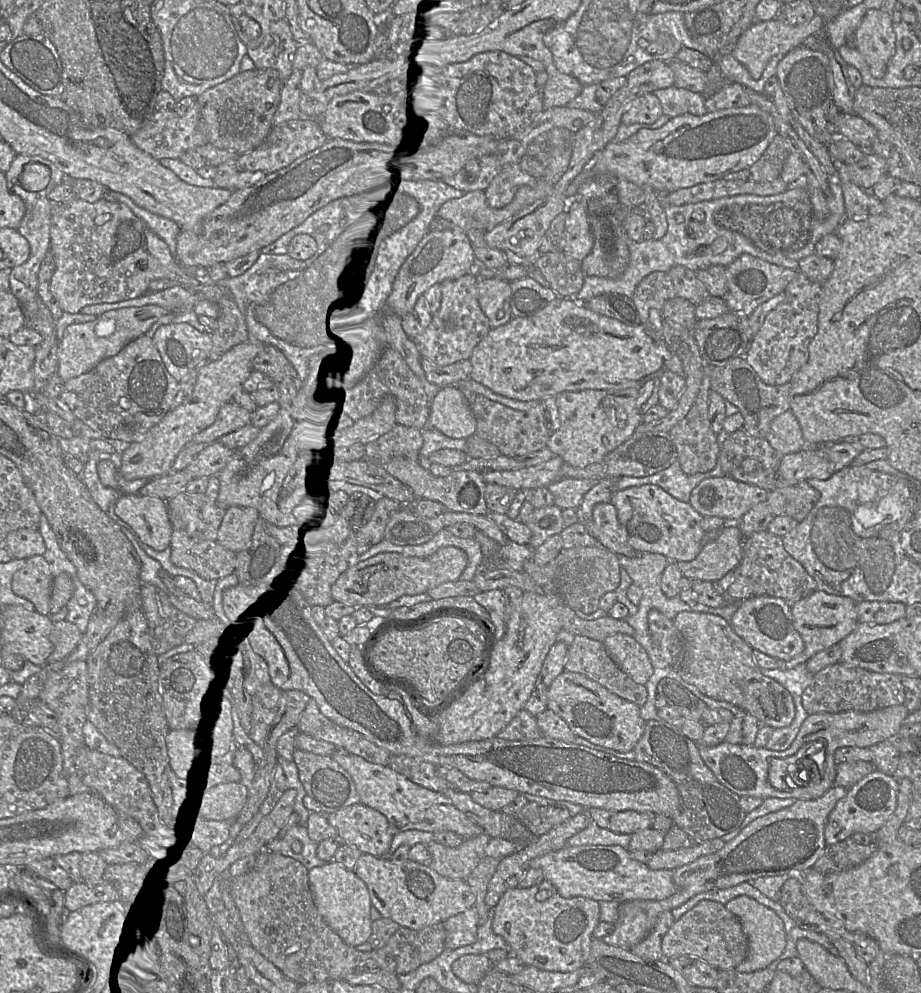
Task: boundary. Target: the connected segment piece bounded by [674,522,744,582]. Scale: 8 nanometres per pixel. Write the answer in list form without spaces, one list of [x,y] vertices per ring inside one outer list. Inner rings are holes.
[[[731,522],[721,528],[714,539],[705,543],[692,561],[674,562],[683,577],[715,582],[740,564],[743,542],[744,537],[739,526]]]

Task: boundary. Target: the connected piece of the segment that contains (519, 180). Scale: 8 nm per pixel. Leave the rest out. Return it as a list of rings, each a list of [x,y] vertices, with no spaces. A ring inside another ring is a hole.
[[[519,164],[504,165],[484,190],[491,208],[499,209],[508,205],[516,191],[525,185],[534,185],[537,179],[521,170]]]

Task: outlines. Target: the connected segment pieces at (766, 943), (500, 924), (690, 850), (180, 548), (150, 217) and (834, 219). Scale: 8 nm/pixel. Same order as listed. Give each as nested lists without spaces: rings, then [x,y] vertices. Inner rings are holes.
[[[746,895],[737,896],[730,900],[725,907],[740,920],[742,929],[748,938],[747,957],[735,967],[735,970],[745,973],[762,970],[767,968],[784,952],[787,935],[784,923],[775,911]]]
[[[546,879],[529,888],[512,888],[507,890],[500,898],[492,912],[492,930],[504,938],[510,947],[511,954],[515,955],[526,966],[534,966],[541,970],[572,972],[585,966],[590,953],[593,931],[600,922],[599,902],[584,898],[563,898],[557,889]],[[541,890],[550,890],[545,901],[538,901],[536,894]]]
[[[721,838],[707,840],[702,843],[690,843],[676,850],[660,849],[654,852],[648,867],[651,870],[674,870],[689,864],[701,856],[712,854],[725,845]]]
[[[172,528],[169,547],[175,566],[192,570],[205,580],[218,581],[236,570],[237,553],[217,541],[197,540],[183,530]]]
[[[118,194],[118,199],[114,202],[127,205],[135,215],[143,219],[149,228],[167,243],[171,253],[175,256],[177,237],[182,230],[176,222],[140,207],[125,194]]]
[[[831,178],[831,196],[828,202],[828,217],[823,221],[818,221],[816,218],[813,218],[808,244],[802,249],[786,252],[786,254],[784,254],[785,257],[766,253],[753,245],[752,242],[741,233],[718,226],[714,220],[715,215],[705,215],[705,219],[703,221],[696,221],[692,218],[692,214],[695,212],[711,212],[727,206],[753,206],[753,209],[759,209],[757,207],[764,208],[774,203],[789,202],[797,199],[804,191],[804,181],[801,181],[798,184],[789,186],[789,188],[782,193],[770,196],[744,194],[681,206],[666,204],[664,206],[664,210],[666,213],[668,227],[663,238],[660,240],[641,240],[639,242],[630,241],[630,261],[626,271],[616,279],[598,276],[585,276],[583,287],[573,298],[581,303],[585,303],[595,296],[607,293],[616,293],[632,298],[640,281],[652,272],[668,272],[672,267],[677,265],[683,266],[694,272],[706,269],[713,265],[726,267],[744,253],[784,268],[799,270],[798,261],[806,256],[814,254],[816,243],[826,234],[836,233],[837,228],[846,218],[843,192],[841,185],[837,180]],[[719,237],[724,237],[728,240],[728,247],[721,254],[714,254],[712,251],[712,243]]]

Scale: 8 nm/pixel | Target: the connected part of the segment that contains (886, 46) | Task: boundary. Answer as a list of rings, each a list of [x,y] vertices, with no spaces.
[[[870,9],[853,35],[853,45],[867,62],[870,73],[882,78],[895,53],[895,32],[892,17],[882,9]]]

